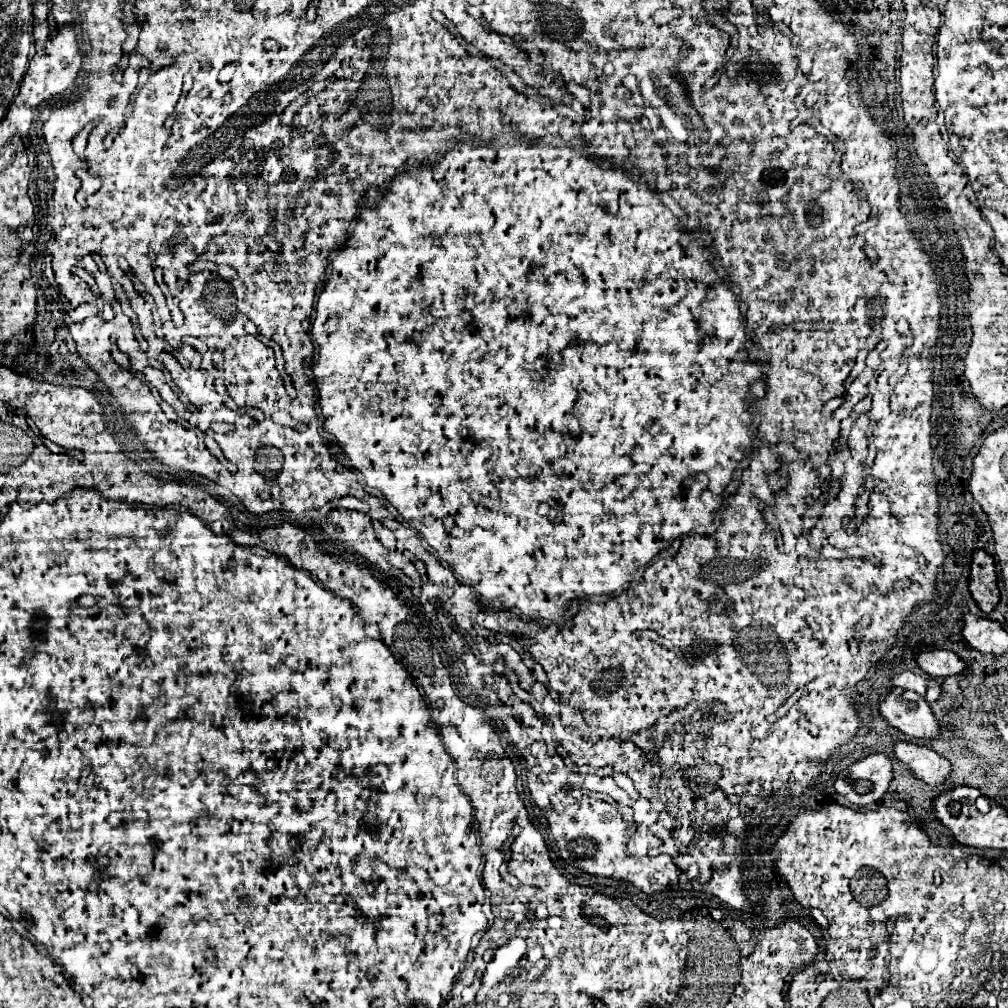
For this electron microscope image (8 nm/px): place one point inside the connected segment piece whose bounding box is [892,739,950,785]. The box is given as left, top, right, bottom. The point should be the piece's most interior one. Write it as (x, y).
(926, 764)

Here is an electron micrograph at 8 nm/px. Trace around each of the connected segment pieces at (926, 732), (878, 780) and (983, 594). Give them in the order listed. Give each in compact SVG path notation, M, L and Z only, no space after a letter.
M890 689L878 705L882 717L902 733L914 739L936 739L940 733L930 705L922 695L906 689Z
M872 753L850 763L834 781L834 791L852 805L876 803L892 781L892 761L882 753Z
M976 549L972 553L968 589L970 589L974 601L978 603L978 607L984 613L990 613L996 607L998 599L1000 599L1000 593L998 593L998 587L996 587L994 557L988 555L982 549Z

